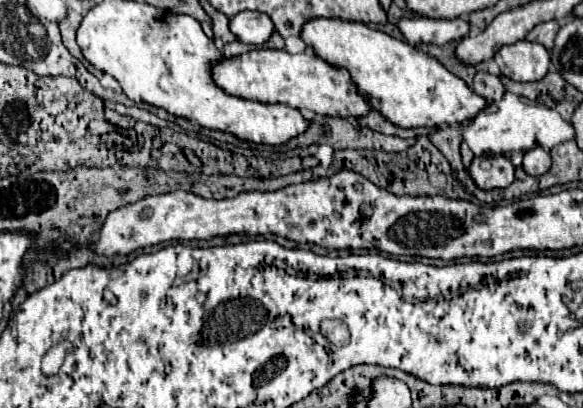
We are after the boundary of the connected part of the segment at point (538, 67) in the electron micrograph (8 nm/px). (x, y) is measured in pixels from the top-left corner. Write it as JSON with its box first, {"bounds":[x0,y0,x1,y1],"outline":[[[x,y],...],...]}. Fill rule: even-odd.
{"bounds":[493,41,549,81],"outline":[[[517,41],[513,45],[505,45],[493,57],[499,65],[501,73],[513,81],[539,81],[549,71],[549,51],[531,41]]]}

